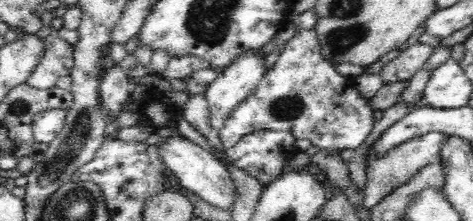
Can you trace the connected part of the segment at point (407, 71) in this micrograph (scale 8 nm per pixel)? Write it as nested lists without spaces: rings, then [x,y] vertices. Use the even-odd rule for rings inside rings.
[[[415,43],[400,51],[400,54],[383,66],[379,75],[386,84],[398,81],[407,81],[422,68],[430,54],[434,52],[432,46],[423,43]]]

